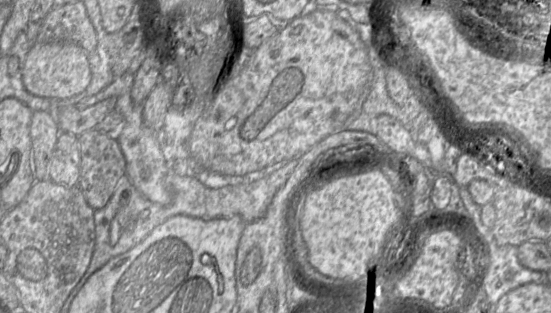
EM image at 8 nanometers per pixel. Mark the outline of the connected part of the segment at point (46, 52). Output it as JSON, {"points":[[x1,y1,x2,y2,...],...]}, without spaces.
{"points":[[72,42,32,43,23,68,23,84,32,95,50,100,68,99,82,93,91,82,87,52]]}

